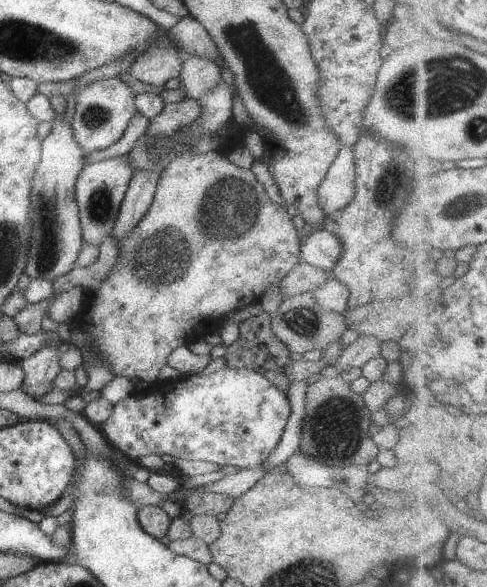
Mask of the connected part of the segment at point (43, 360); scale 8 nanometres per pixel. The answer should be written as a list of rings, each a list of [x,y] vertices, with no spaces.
[[[47,344],[37,349],[26,359],[19,359],[17,363],[24,369],[24,380],[20,385],[21,391],[36,399],[50,391],[49,383],[59,373],[59,354],[55,344]]]

